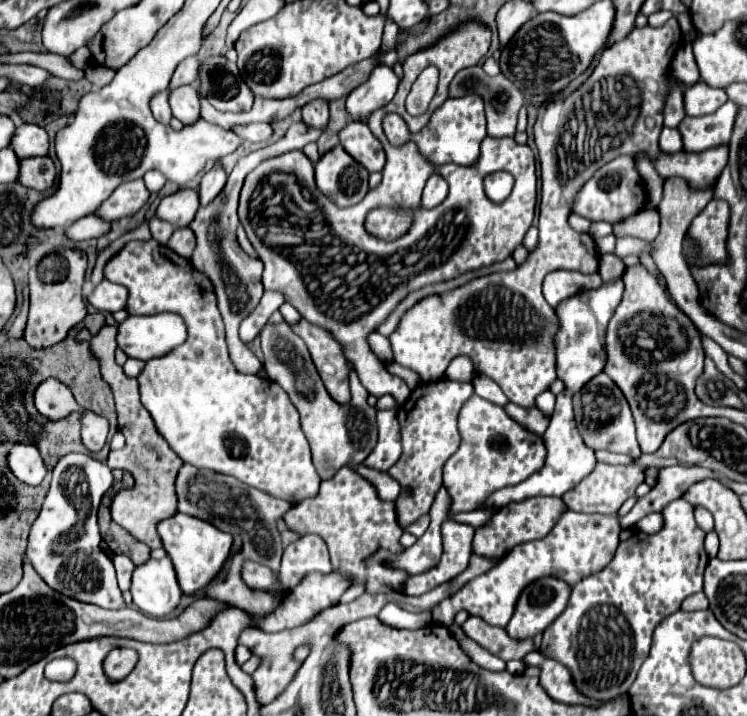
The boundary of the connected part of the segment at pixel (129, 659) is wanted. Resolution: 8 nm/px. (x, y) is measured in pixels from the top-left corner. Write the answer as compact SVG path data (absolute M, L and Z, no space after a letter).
M114 649L108 653L106 661L104 661L104 671L108 673L108 677L112 681L120 681L124 679L136 665L138 655L132 649Z

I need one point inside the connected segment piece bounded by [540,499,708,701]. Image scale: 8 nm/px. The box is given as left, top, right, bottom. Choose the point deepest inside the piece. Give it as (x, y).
(603, 637)

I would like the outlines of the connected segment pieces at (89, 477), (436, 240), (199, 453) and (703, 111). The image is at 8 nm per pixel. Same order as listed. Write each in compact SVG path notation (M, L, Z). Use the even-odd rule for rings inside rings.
M82 453L64 455L52 471L50 491L32 525L26 559L54 591L102 609L122 609L126 603L116 581L112 559L100 549L102 537L96 523L100 499L110 485L112 473L106 463Z
M466 23L462 27L458 27L454 33L446 35L444 39L440 39L436 45L424 49L424 51L418 51L414 55L410 55L402 67L404 67L404 79L400 81L400 87L398 87L398 93L396 97L386 105L382 107L380 111L374 111L374 115L370 115L368 119L368 127L370 131L380 139L380 143L384 145L384 151L386 151L386 167L382 171L382 183L368 191L368 195L358 203L358 205L352 205L352 207L346 207L346 209L340 209L336 207L328 197L324 197L316 185L314 185L314 165L312 161L302 153L302 151L290 151L290 153L284 153L280 157L274 157L274 159L268 159L264 163L260 163L256 167L254 173L250 173L244 181L244 187L242 187L242 195L240 195L240 207L238 207L238 215L240 215L240 223L244 225L244 231L250 239L250 243L254 245L256 253L258 253L258 259L264 263L264 275L262 275L262 283L264 283L264 291L280 291L286 301L298 309L298 313L318 325L318 327L324 327L326 331L332 331L332 335L336 335L336 339L342 343L344 347L344 355L346 359L352 363L354 371L358 373L360 377L360 383L366 387L366 391L370 395L394 395L398 403L404 403L410 395L410 389L406 385L404 379L400 379L398 375L392 375L386 371L386 365L374 355L374 351L370 349L368 345L368 335L372 331L376 331L376 327L380 323L384 323L388 319L388 315L394 313L394 309L398 307L398 303L412 291L424 287L424 285L432 285L432 283L442 283L442 281L448 281L448 279L454 279L462 273L466 273L468 269L480 269L480 267L486 267L486 265L492 265L496 261L504 261L512 255L514 247L520 245L524 241L524 235L526 231L530 229L530 225L533 224L535 216L535 207L537 204L537 175L535 167L535 156L532 155L530 147L526 145L518 145L514 141L514 137L490 137L486 135L480 145L480 157L474 165L468 165L468 167L462 167L462 165L444 165L438 169L438 173L448 181L448 197L444 203L440 203L438 207L434 209L424 209L420 205L420 197L422 197L422 189L424 189L424 183L426 179L430 177L432 173L432 165L428 161L424 161L424 157L420 155L420 151L416 149L416 143L414 141L408 141L404 145L392 145L388 141L388 137L384 135L384 129L382 129L382 121L388 113L398 113L410 133L418 133L430 119L434 107L440 107L444 101L446 101L446 87L450 85L450 81L454 79L454 75L460 71L460 69L466 69L466 67L474 67L476 65L476 35L490 35L488 29L480 23ZM426 67L438 67L440 71L440 81L438 81L438 91L428 107L428 111L424 115L418 115L418 117L412 117L408 115L406 107L404 107L404 99L414 83L414 79L426 69ZM492 171L508 171L514 175L516 183L514 183L514 189L510 193L510 197L496 205L492 203L486 193L484 193L484 175L482 173L492 173ZM272 175L292 175L300 187L300 197L292 197L290 191L276 191L276 185L270 185L270 195L264 195L258 191L258 187L262 183L268 185L270 177ZM378 207L386 207L386 209L396 209L396 211L412 211L412 225L410 225L410 231L404 233L402 237L394 239L394 241L384 241L384 239L376 239L374 235L370 235L366 229L364 229L364 219L366 215L372 211L372 209L378 209ZM362 265L362 273L354 273L356 267Z
M150 239L146 243L128 243L106 265L106 279L128 287L130 297L126 311L130 315L152 315L168 311L182 315L186 321L188 343L176 347L160 359L148 361L138 375L142 405L150 411L158 433L168 441L170 449L188 465L232 475L242 483L256 487L272 497L280 497L288 503L300 503L304 499L316 497L320 477L310 459L310 447L300 427L300 415L278 383L258 375L244 375L234 369L228 359L224 323L216 307L216 297L208 277L196 271L188 259Z
M704 81L694 83L692 87L686 87L684 91L684 109L686 115L698 117L698 115L710 115L718 107L726 103L726 91L724 89L714 89Z

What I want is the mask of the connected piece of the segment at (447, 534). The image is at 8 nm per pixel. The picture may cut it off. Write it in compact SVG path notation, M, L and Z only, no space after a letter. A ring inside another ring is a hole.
M446 519L442 523L442 539L444 539L444 553L440 563L420 575L408 577L404 585L406 595L422 595L424 589L434 589L456 575L460 575L468 567L468 559L472 555L472 537L476 529L466 523L458 523L454 519Z

